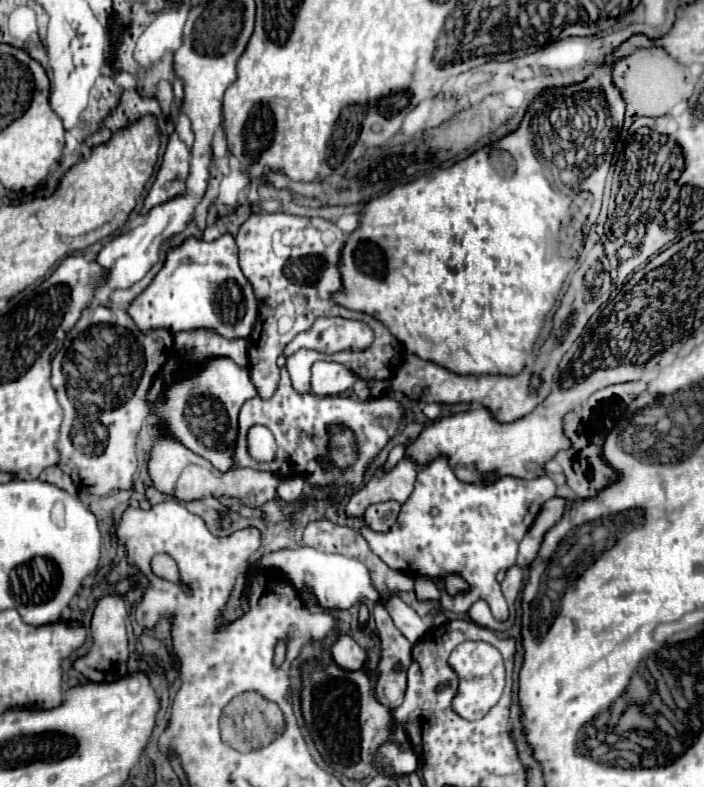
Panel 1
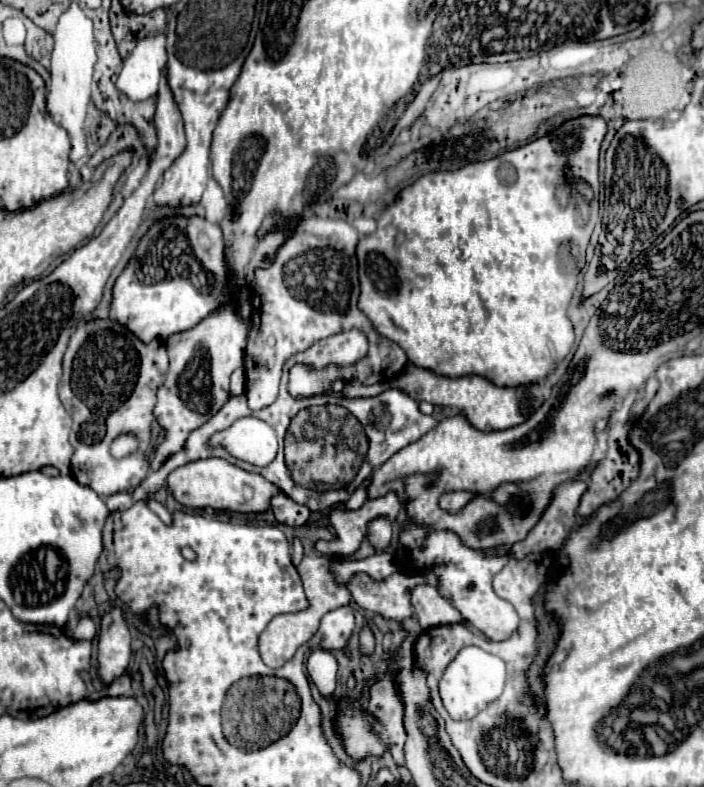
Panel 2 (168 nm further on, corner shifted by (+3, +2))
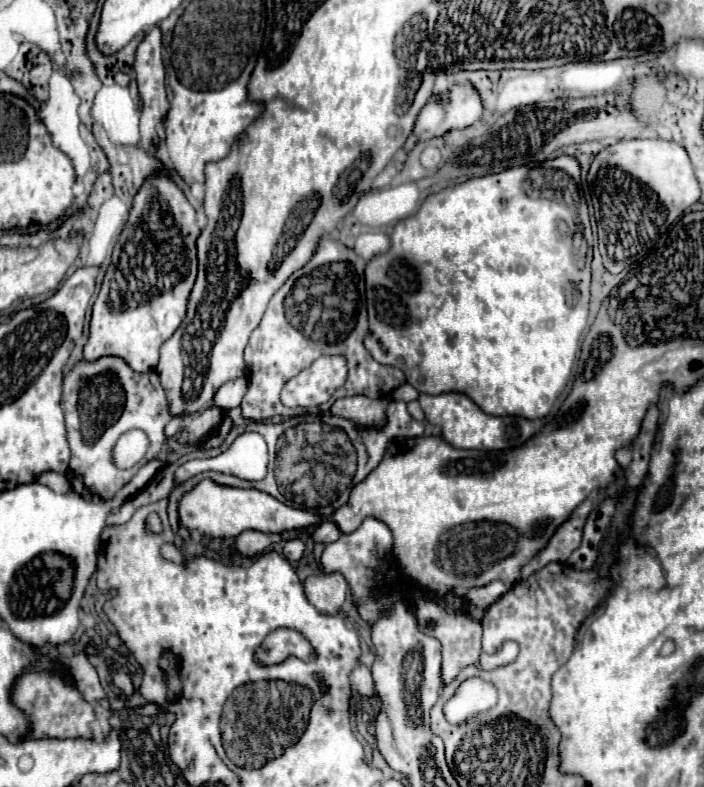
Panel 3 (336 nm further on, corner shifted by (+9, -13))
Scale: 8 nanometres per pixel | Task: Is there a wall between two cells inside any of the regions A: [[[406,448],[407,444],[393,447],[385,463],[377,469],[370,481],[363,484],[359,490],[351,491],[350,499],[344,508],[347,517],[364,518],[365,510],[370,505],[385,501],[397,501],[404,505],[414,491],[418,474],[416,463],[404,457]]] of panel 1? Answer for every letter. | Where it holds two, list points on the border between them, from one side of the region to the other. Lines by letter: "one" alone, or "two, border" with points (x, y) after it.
A: two, border (404, 457), (391, 470), (384, 472), (381, 467)

